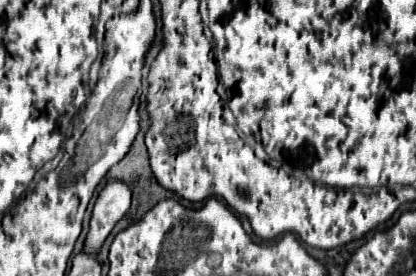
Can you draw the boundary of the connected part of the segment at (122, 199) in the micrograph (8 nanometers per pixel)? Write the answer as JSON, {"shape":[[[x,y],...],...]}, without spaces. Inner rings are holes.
{"shape":[[[108,181],[98,193],[98,199],[94,203],[90,231],[82,251],[96,257],[114,225],[127,214],[131,202],[132,191],[126,184],[121,181]]]}

